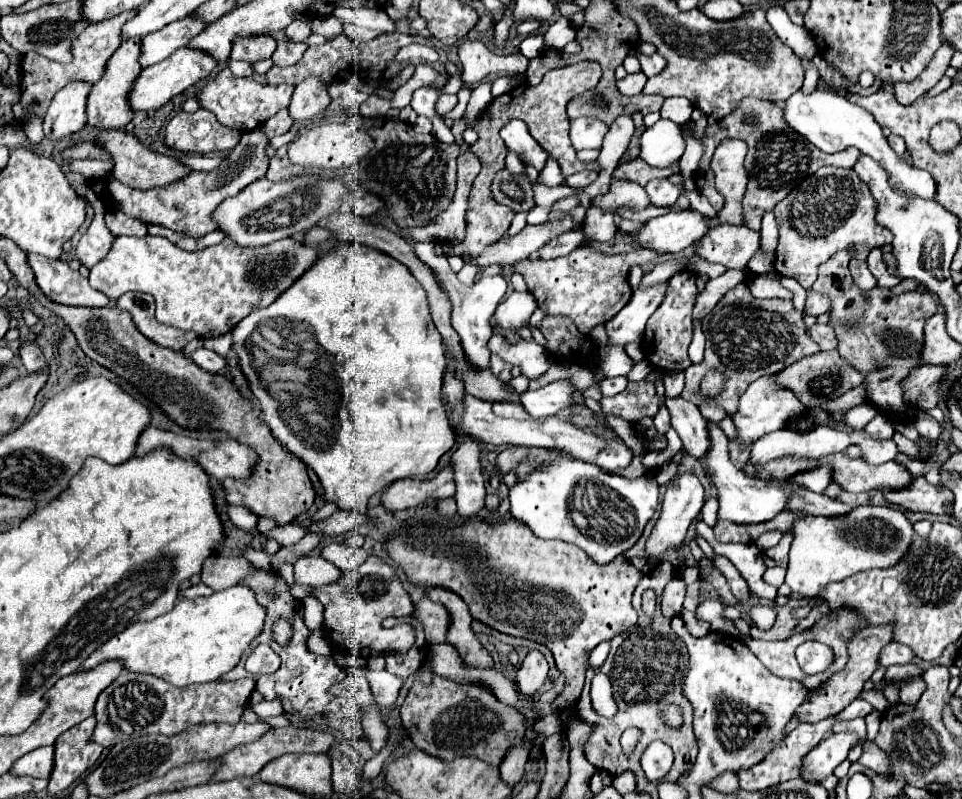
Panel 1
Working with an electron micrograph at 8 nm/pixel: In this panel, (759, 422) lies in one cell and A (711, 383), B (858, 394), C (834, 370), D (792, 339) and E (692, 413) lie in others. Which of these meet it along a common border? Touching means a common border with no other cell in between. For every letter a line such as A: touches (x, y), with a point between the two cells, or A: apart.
A: apart
B: apart
C: touches (789, 391)
D: touches (746, 389)
E: apart

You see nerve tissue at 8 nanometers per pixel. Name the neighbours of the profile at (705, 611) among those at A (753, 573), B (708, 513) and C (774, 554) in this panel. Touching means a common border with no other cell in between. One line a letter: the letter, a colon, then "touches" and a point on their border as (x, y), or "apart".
A: apart
B: apart
C: apart

